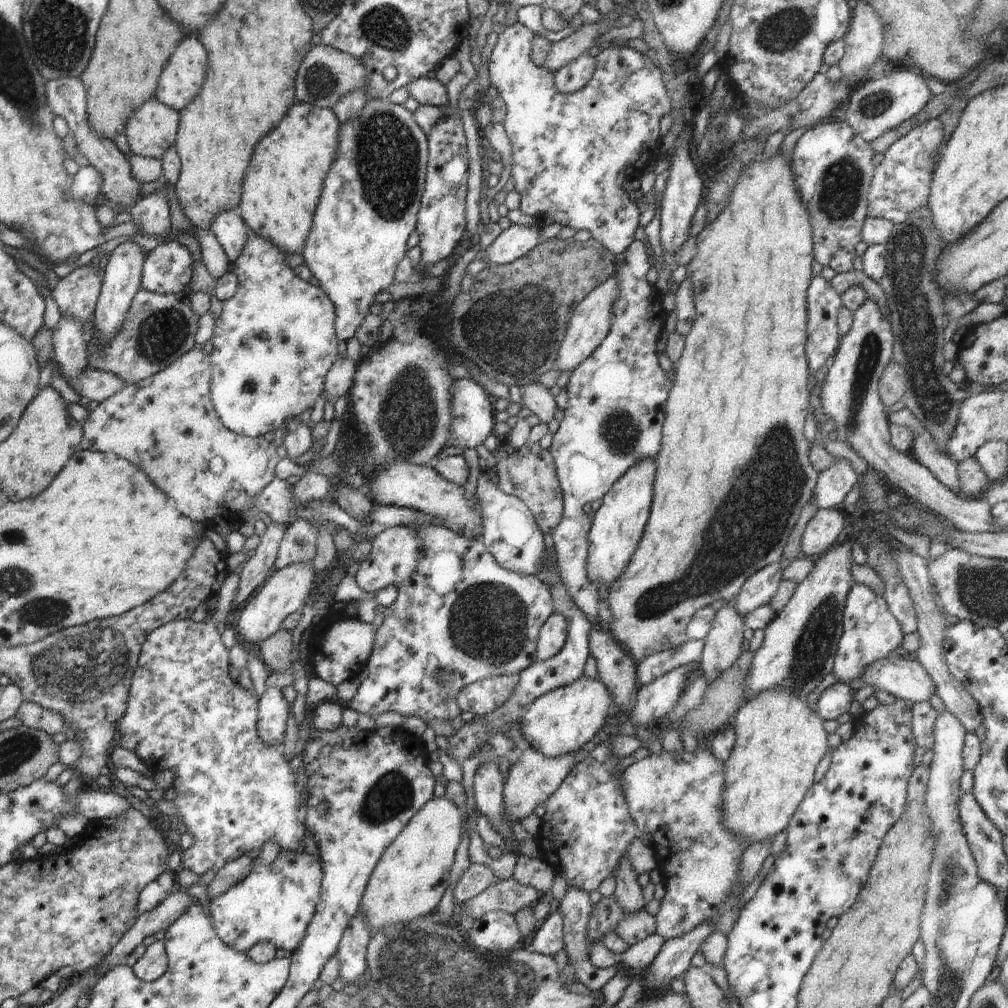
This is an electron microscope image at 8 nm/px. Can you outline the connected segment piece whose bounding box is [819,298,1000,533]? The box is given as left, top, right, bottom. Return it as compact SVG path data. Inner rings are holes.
M867 298L864 304L853 312L852 327L839 340L839 347L833 356L834 362L821 384L822 393L819 396L824 416L836 422L836 427L826 439L850 444L850 448L858 456L862 456L869 468L880 477L886 475L892 484L898 486L899 491L914 498L928 511L946 516L958 530L971 533L1000 532L993 528L990 505L986 501L966 498L949 491L911 454L901 453L893 447L888 413L877 391L881 374L893 358L893 332L885 314L886 312L877 309L874 301Z

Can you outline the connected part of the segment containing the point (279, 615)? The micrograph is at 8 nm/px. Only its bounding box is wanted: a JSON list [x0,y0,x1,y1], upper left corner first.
[237,563,318,642]

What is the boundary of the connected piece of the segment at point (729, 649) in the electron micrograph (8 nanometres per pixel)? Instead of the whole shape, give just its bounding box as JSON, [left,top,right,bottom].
[698,608,745,686]

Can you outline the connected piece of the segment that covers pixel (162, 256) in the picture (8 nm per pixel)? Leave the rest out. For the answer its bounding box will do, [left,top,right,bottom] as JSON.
[141,241,194,295]

